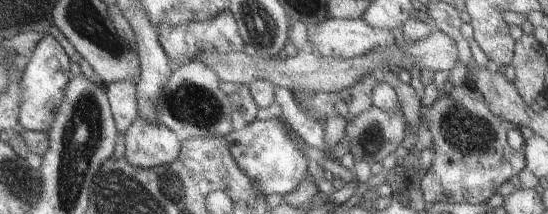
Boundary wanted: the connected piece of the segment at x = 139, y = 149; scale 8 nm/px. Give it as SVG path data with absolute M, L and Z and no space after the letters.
M134 120L122 133L123 158L135 168L153 168L170 163L179 153L181 140L162 124Z

